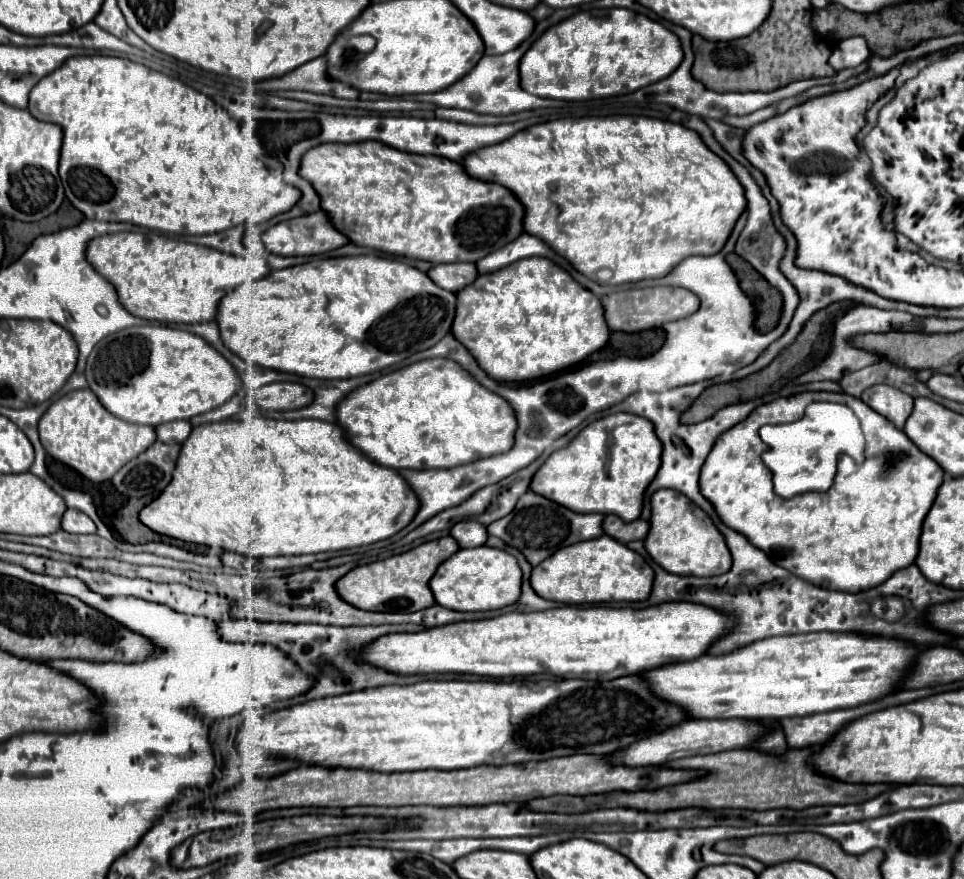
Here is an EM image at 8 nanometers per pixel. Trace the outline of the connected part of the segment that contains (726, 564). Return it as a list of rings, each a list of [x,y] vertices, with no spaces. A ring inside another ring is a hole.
[[[657,490],[651,496],[651,530],[645,538],[649,556],[667,572],[681,576],[719,576],[731,568],[731,552],[711,518],[677,490]]]

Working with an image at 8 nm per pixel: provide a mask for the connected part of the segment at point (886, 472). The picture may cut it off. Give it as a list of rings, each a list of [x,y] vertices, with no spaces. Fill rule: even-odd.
[[[803,392],[787,398],[777,398],[769,404],[759,406],[743,422],[723,432],[703,464],[699,484],[703,496],[715,506],[723,522],[733,530],[739,530],[753,546],[763,550],[771,558],[771,562],[815,586],[859,592],[877,586],[879,582],[885,582],[895,570],[901,570],[903,566],[911,566],[915,562],[921,526],[937,496],[937,488],[941,486],[941,482],[941,466],[933,458],[923,454],[903,434],[903,430],[895,428],[891,422],[887,422],[887,418],[871,410],[859,398],[835,392]],[[815,400],[841,402],[855,412],[855,416],[861,420],[861,428],[867,440],[865,462],[855,464],[849,456],[845,456],[839,460],[839,472],[827,492],[809,492],[805,496],[793,496],[785,500],[773,492],[773,474],[761,460],[761,452],[767,450],[767,446],[759,438],[759,428],[763,424],[785,424],[803,418],[805,408]]]

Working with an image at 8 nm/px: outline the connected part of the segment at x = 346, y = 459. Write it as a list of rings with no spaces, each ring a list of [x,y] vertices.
[[[253,416],[245,420],[223,420],[223,422],[211,422],[193,428],[191,436],[183,442],[171,484],[163,490],[159,498],[155,498],[151,504],[147,504],[141,510],[139,518],[145,526],[149,526],[157,534],[165,534],[171,538],[205,544],[205,546],[219,546],[223,550],[239,552],[251,558],[265,558],[265,556],[291,556],[291,554],[317,554],[329,550],[345,550],[345,548],[357,548],[379,540],[387,540],[395,536],[399,530],[403,530],[415,518],[417,512],[419,512],[419,498],[413,492],[413,488],[407,484],[407,480],[399,476],[397,470],[379,466],[367,456],[363,456],[361,450],[351,446],[351,442],[345,436],[345,430],[339,424],[321,422],[321,420],[273,420],[267,416]]]

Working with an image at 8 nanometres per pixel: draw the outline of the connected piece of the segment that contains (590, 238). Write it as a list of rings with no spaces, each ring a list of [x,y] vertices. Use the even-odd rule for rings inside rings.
[[[647,116],[557,118],[551,122],[529,126],[495,146],[485,146],[483,150],[475,150],[475,154],[469,154],[465,158],[463,166],[467,172],[473,174],[473,178],[507,186],[519,198],[519,202],[523,202],[523,206],[525,206],[523,228],[527,234],[533,234],[533,236],[545,240],[557,254],[567,258],[575,266],[575,270],[579,270],[587,278],[609,285],[637,282],[643,278],[661,278],[661,276],[669,274],[687,256],[695,256],[695,254],[711,256],[711,254],[721,252],[721,248],[725,246],[725,242],[729,240],[729,236],[733,232],[735,222],[747,208],[745,190],[743,190],[741,182],[735,178],[733,170],[729,168],[729,164],[723,158],[719,158],[715,152],[711,152],[707,148],[707,144],[701,140],[701,136],[695,130],[689,130],[675,122],[665,122],[665,120],[647,118]]]

